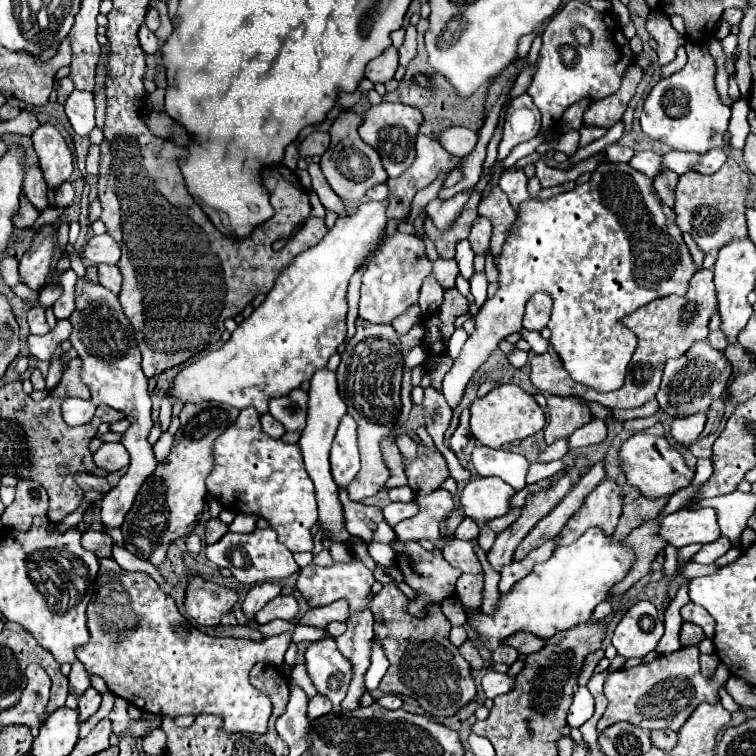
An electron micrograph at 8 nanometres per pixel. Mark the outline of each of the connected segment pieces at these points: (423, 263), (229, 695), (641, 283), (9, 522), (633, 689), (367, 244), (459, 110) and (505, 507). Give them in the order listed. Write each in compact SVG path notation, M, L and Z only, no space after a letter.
M394 232L386 238L384 246L376 252L376 256L368 262L362 274L362 296L360 296L360 318L374 324L390 324L396 316L400 316L408 306L418 302L422 280L434 274L442 288L454 288L454 280L458 276L456 260L430 262L424 252L424 242L416 234Z
M112 558L100 560L100 572L98 572L98 578L96 578L96 594L92 596L92 600L90 600L90 604L88 604L86 618L88 618L90 640L88 640L88 644L76 648L76 656L78 656L78 660L86 666L88 674L100 676L100 678L106 682L106 686L112 690L114 696L120 696L120 698L128 700L130 704L138 706L142 712L150 712L150 714L156 714L156 716L218 714L218 716L224 718L224 726L226 726L228 732L250 732L250 734L264 734L264 732L266 732L266 726L268 726L272 712L272 702L270 702L268 696L264 696L260 690L252 688L252 684L250 684L250 680L248 680L248 674L250 674L252 666L258 664L258 662L264 662L264 664L282 664L282 662L284 662L284 654L286 654L286 650L288 650L288 646L290 646L290 634L272 636L272 638L266 638L266 640L262 640L262 642L240 640L240 638L214 638L214 636L208 636L208 634L196 630L186 618L182 620L182 614L178 612L174 598L172 598L170 594L162 592L160 586L158 586L148 574L144 574L144 572L124 572Z
M612 162L600 164L598 170L592 172L590 182L576 186L570 192L552 196L550 200L522 202L518 216L508 230L502 252L492 258L494 266L498 268L500 288L478 310L474 318L476 330L468 336L458 360L454 360L452 368L444 376L442 394L452 410L460 404L470 378L486 362L498 342L512 332L520 332L526 298L530 298L534 292L544 292L552 298L551 317L547 324L551 332L549 342L572 380L598 392L612 392L622 388L626 366L636 348L636 336L632 336L632 332L626 328L620 328L622 316L652 302L654 298L684 294L688 290L688 280L696 272L680 228L676 228L674 222L670 222L668 228L664 206L652 186L652 180L628 164Z
M18 480L16 498L4 510L2 522L10 528L28 528L34 516L46 516L48 494L34 480Z
M686 646L672 654L662 654L648 664L610 674L604 684L608 708L598 722L598 732L604 732L616 722L630 722L644 730L670 728L678 732L700 702L718 702L718 688L730 678L730 672L720 664L714 678L706 680L700 672L698 656L698 646Z
M384 200L384 202L366 202L366 204L360 204L358 210L356 210L352 216L348 216L348 218L338 218L336 224L334 224L334 228L328 230L328 234L320 240L320 244L316 244L314 248L310 248L310 250L298 254L298 256L282 270L282 274L280 274L280 276L276 278L276 282L274 282L274 288L266 294L264 302L262 302L242 324L238 324L238 328L232 332L230 340L228 340L222 348L218 348L216 352L210 352L210 354L204 356L202 360L194 362L194 364L190 364L190 366L186 366L186 368L182 368L182 370L178 372L178 376L174 378L174 382L172 382L172 386L170 386L170 400L172 400L172 404L176 404L176 402L182 402L182 404L186 404L186 402L190 402L190 404L200 404L200 402L210 402L210 400L214 400L214 402L230 404L230 406L240 408L240 410L246 408L246 406L254 406L254 408L258 408L260 414L266 414L266 412L268 412L268 402L270 402L272 398L276 398L276 396L288 396L290 390L298 388L304 380L310 380L316 370L326 368L328 358L330 358L330 356L338 350L338 346L346 340L346 310L348 310L348 306L346 306L346 288L348 288L348 280L350 280L350 276L356 272L356 266L358 266L360 258L364 258L364 256L370 252L372 244L378 240L378 234L380 234L380 230L386 226L386 222L388 222L388 218L386 218L386 200Z
M422 18L418 22L418 56L408 64L406 68L406 76L402 78L400 86L396 92L388 92L384 98L388 102L402 102L402 104L408 104L408 106L416 106L422 114L424 114L424 124L420 126L420 134L432 138L432 140L438 140L440 134L450 128L450 126L464 126L468 130L474 130L478 132L484 124L484 100L486 100L486 94L488 94L488 88L490 84L494 82L494 78L490 82L486 82L480 90L476 90L470 98L460 98L456 94L456 90L448 84L448 80L438 74L436 70L430 68L428 64L428 52L424 48L424 32L428 28L428 20Z
M478 478L466 484L460 496L460 504L464 508L464 514L470 516L478 528L478 544L488 552L494 544L496 532L488 526L492 518L506 516L510 512L510 500L516 494L504 480L500 478Z

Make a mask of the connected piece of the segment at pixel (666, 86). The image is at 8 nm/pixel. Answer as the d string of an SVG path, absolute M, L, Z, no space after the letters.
M686 42L688 62L676 74L662 78L644 102L644 110L640 116L642 130L650 138L658 138L660 142L676 148L704 154L712 148L724 146L724 132L730 120L730 108L720 100L720 94L714 86L716 64L708 52L708 46L702 42Z

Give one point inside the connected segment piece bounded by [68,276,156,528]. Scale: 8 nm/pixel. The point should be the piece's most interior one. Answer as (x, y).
(103, 338)

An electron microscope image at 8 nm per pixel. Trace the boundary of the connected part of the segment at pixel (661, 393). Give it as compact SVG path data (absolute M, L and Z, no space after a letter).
M696 342L680 358L670 358L664 364L662 384L656 394L660 408L676 418L690 416L696 412L708 412L710 404L722 396L726 390L726 380L732 374L732 366L726 360L724 352L712 348L708 342Z

